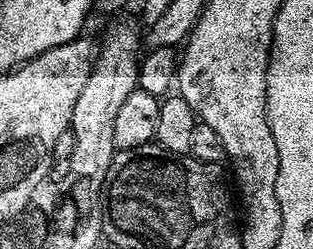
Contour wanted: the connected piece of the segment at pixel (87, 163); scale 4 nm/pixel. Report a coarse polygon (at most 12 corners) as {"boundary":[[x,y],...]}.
{"boundary":[[115,26],[69,129],[75,202],[91,210],[116,153],[113,120],[139,84],[141,34]]}

